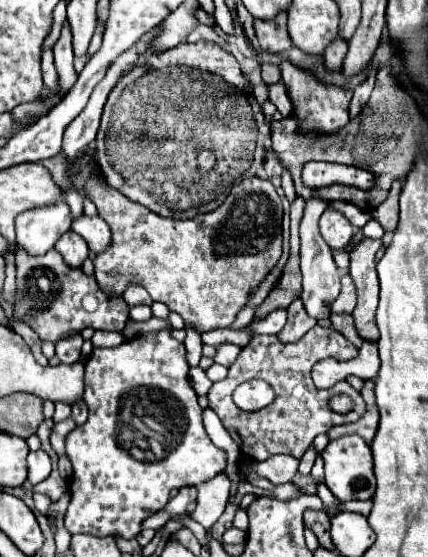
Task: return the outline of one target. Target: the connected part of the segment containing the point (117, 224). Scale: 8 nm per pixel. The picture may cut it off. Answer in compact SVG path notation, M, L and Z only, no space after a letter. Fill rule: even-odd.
M91 171L85 183L85 197L97 205L99 217L107 221L113 233L111 249L93 260L94 276L99 287L109 295L123 295L129 285L145 285L153 301L161 301L171 311L177 311L183 321L187 325L193 325L199 333L217 327L229 327L235 313L245 305L249 291L259 285L259 281L273 269L273 265L281 257L281 233L271 227L271 197L275 195L277 191L269 179L243 177L243 181L237 181L233 185L223 205L215 211L195 215L193 219L173 219L161 217L151 209L127 199L119 189L113 189L105 183L103 177Z

